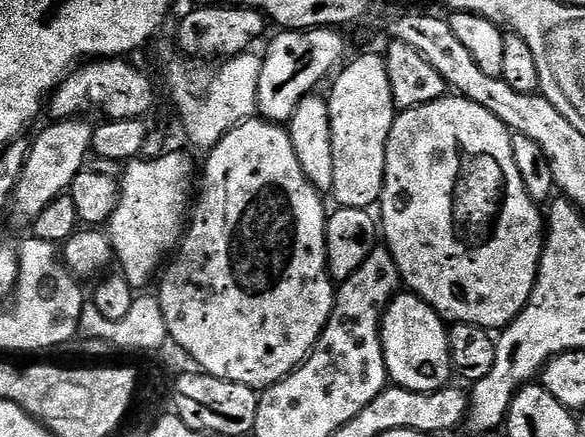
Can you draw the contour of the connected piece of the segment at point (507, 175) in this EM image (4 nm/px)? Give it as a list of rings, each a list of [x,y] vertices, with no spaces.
[[[448,95],[437,99],[433,103],[425,103],[421,107],[413,107],[412,109],[404,109],[396,116],[393,127],[389,131],[389,139],[387,140],[387,154],[385,155],[385,179],[383,180],[383,195],[381,198],[381,206],[383,205],[383,221],[381,217],[381,237],[385,240],[386,248],[391,250],[391,258],[397,263],[399,268],[399,275],[402,284],[406,286],[410,292],[414,293],[416,297],[421,298],[422,301],[427,302],[428,305],[434,307],[435,312],[442,315],[448,322],[454,323],[456,321],[464,321],[465,323],[473,323],[479,325],[483,329],[492,331],[502,331],[515,320],[515,317],[521,310],[527,306],[527,300],[531,298],[531,292],[535,286],[535,280],[539,274],[539,260],[543,254],[543,243],[545,240],[545,217],[541,212],[539,214],[540,206],[535,202],[531,196],[525,191],[525,183],[521,179],[521,171],[517,171],[517,159],[513,159],[513,143],[512,132],[508,129],[505,123],[501,123],[501,119],[497,119],[497,115],[493,115],[489,111],[485,111],[485,107],[481,107],[477,103],[473,103],[467,97],[460,97],[458,95]]]

